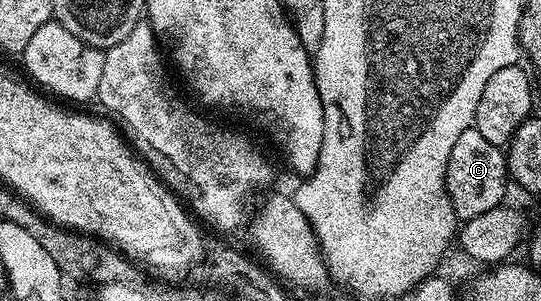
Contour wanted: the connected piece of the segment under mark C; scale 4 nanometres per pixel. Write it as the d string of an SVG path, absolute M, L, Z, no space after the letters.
M474 126L464 129L464 133L456 137L456 145L452 145L452 157L448 157L446 170L446 196L450 198L455 216L465 221L503 206L506 183L508 187L505 150L492 145Z

